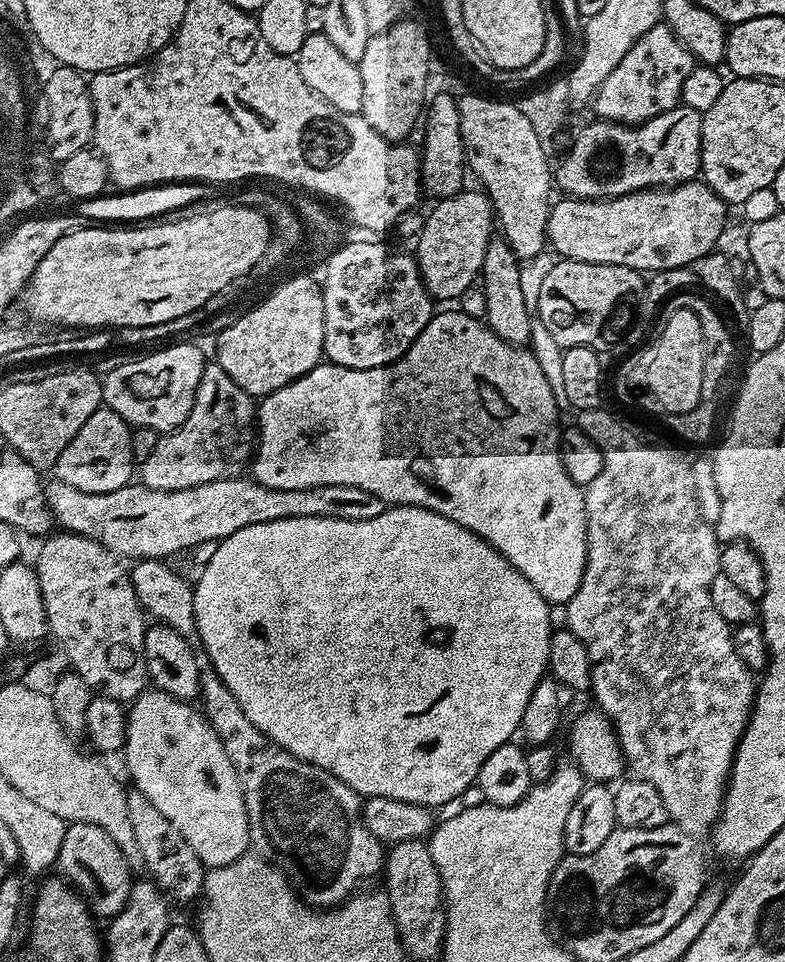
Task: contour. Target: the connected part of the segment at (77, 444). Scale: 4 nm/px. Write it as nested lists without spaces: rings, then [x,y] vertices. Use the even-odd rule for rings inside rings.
[[[102,406],[90,414],[82,430],[70,438],[66,450],[62,450],[55,462],[54,476],[66,482],[66,486],[74,486],[90,494],[106,494],[110,490],[125,488],[134,476],[132,428],[121,416]]]

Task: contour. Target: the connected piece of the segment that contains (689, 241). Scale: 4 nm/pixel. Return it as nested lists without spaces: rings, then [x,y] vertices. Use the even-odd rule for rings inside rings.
[[[699,179],[689,180],[687,184],[643,188],[641,192],[616,196],[612,200],[560,199],[553,203],[552,212],[548,215],[548,244],[557,252],[557,257],[578,262],[630,266],[641,274],[686,268],[707,252],[713,251],[719,245],[716,243],[724,232],[724,223],[730,212],[724,199]]]

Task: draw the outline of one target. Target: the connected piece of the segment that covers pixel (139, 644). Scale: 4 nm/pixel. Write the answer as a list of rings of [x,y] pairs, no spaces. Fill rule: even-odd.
[[[57,531],[41,544],[44,545],[34,559],[34,567],[42,590],[44,615],[48,617],[51,639],[60,643],[59,651],[64,652],[71,671],[78,673],[97,696],[131,702],[144,695],[150,684],[144,661],[146,613],[136,597],[129,569],[123,568],[123,563],[98,542],[73,532]]]

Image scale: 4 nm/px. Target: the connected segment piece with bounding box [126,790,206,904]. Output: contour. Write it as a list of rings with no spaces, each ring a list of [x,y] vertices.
[[[128,792],[126,810],[130,810],[130,827],[134,830],[138,842],[138,850],[142,854],[140,863],[143,871],[150,877],[153,884],[164,893],[169,901],[177,900],[180,904],[188,904],[191,900],[199,901],[204,891],[204,863],[194,854],[190,842],[178,834],[178,826],[166,818],[141,792]]]

